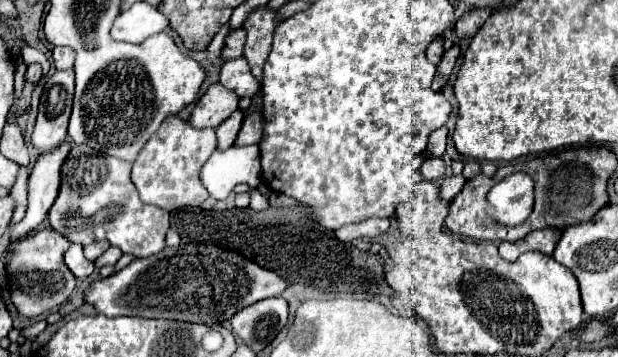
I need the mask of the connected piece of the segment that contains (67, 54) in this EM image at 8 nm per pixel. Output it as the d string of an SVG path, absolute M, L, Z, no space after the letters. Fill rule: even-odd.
M56 46L52 50L52 60L54 60L56 70L68 70L68 68L72 68L74 66L74 58L76 58L76 52L72 48Z

